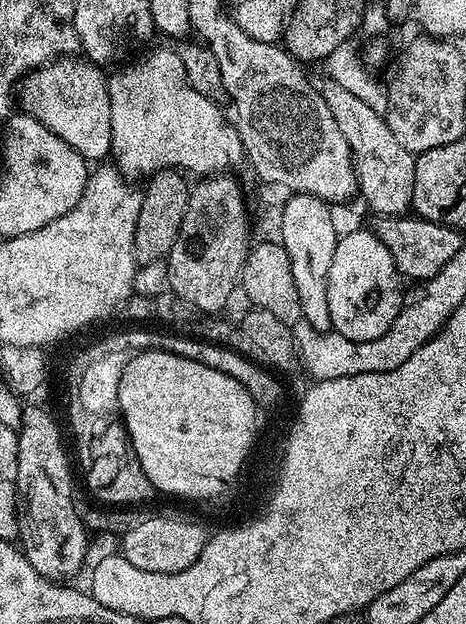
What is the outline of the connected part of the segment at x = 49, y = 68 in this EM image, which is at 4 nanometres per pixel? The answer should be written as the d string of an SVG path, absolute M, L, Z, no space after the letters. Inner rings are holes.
M61 57L29 71L18 87L18 107L70 145L85 161L104 161L111 152L109 80L99 66L81 62L76 57Z

